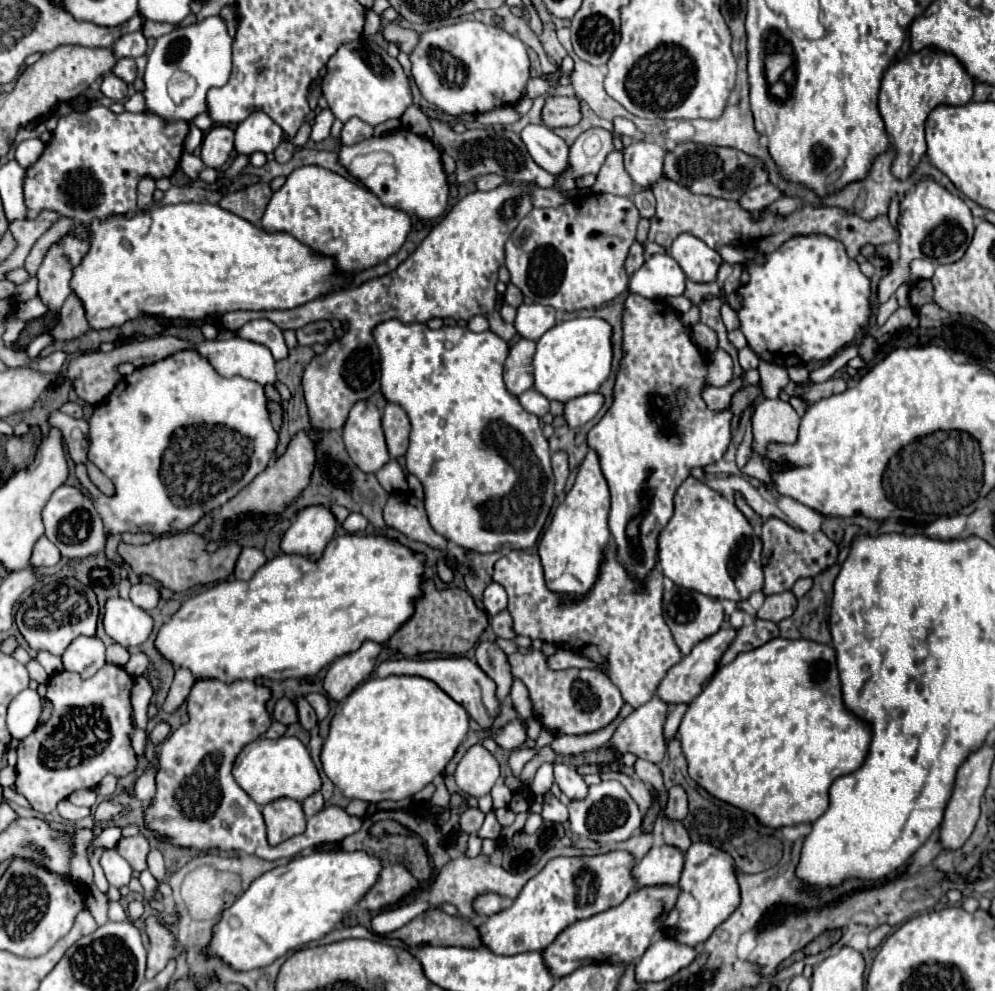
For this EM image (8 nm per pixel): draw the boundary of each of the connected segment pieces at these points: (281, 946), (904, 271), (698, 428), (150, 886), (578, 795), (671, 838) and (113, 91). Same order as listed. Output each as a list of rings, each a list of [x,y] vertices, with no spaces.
[[[312,852],[308,856],[294,858],[286,866],[278,866],[256,878],[250,884],[250,888],[230,908],[222,912],[220,920],[214,924],[210,944],[204,946],[200,952],[206,958],[222,960],[226,966],[238,972],[264,968],[272,964],[276,958],[284,956],[286,952],[326,936],[344,916],[350,914],[358,900],[374,886],[380,870],[380,860],[368,856],[366,852]]]
[[[926,178],[912,192],[906,192],[906,196],[902,198],[898,232],[900,232],[900,240],[898,240],[900,258],[896,264],[892,264],[890,272],[878,284],[880,302],[886,302],[890,296],[894,296],[898,286],[912,284],[912,278],[910,278],[912,260],[924,258],[924,260],[930,260],[934,266],[958,262],[964,256],[974,236],[974,218],[968,204],[962,198],[950,194],[938,182]]]
[[[630,294],[624,302],[624,348],[626,356],[620,362],[620,370],[614,386],[614,404],[604,418],[588,432],[588,446],[598,452],[604,478],[610,486],[610,534],[614,538],[618,562],[630,572],[636,592],[646,592],[646,576],[658,564],[658,532],[668,524],[674,514],[674,492],[688,478],[692,468],[708,466],[722,458],[732,438],[730,410],[712,412],[700,398],[706,386],[706,358],[690,340],[690,326],[698,322],[698,308],[690,308],[686,314],[676,314],[666,302],[648,300],[638,294]]]
[[[148,870],[140,873],[139,881],[144,891],[148,891],[150,898],[154,900],[160,882]]]
[[[554,764],[554,776],[556,776],[556,784],[570,800],[584,800],[586,798],[588,784],[576,772],[576,768],[566,766],[566,764]]]
[[[662,820],[662,826],[664,826],[664,842],[672,848],[678,848],[682,854],[686,854],[690,848],[690,838],[688,838],[688,832],[684,830],[682,822]]]
[[[112,72],[104,76],[104,82],[102,82],[100,90],[102,90],[102,94],[104,94],[104,96],[112,98],[114,102],[120,102],[120,100],[124,100],[124,98],[126,98],[126,82],[124,82],[122,78],[114,76]]]

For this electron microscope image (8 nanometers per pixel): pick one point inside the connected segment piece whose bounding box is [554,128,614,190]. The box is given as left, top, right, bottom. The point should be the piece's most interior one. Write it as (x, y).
(587, 154)

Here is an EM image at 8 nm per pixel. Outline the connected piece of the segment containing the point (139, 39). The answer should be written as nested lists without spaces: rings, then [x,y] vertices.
[[[142,30],[138,32],[130,32],[126,36],[120,36],[116,40],[116,44],[112,46],[114,54],[120,58],[120,56],[128,56],[128,58],[138,58],[138,56],[144,56],[146,50],[148,50],[148,40],[146,36],[142,34]]]

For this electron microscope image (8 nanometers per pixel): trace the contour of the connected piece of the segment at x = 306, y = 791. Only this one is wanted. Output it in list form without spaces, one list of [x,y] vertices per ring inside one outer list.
[[[282,736],[278,740],[258,738],[246,744],[234,764],[232,774],[238,786],[260,806],[282,796],[302,802],[306,800],[306,796],[310,796],[310,792],[318,792],[322,788],[320,774],[314,766],[308,748],[298,738],[288,738],[288,736]]]

